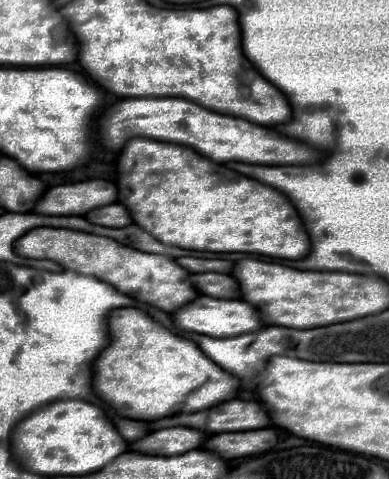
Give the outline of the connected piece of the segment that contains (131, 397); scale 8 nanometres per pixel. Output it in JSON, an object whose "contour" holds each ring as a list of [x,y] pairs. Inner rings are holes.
{"contour":[[[116,308],[108,312],[108,334],[110,342],[108,346],[98,354],[94,360],[94,378],[92,378],[92,390],[100,400],[104,400],[110,408],[116,410],[116,414],[130,418],[130,420],[158,420],[166,416],[174,416],[180,412],[198,412],[200,408],[212,408],[212,404],[220,400],[230,400],[236,396],[238,380],[224,372],[218,364],[208,360],[196,344],[192,344],[186,338],[180,338],[166,330],[162,324],[146,316],[138,308]]]}

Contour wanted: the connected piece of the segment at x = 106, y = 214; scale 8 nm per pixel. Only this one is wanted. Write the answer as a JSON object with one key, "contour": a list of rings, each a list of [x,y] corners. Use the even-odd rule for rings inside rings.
{"contour":[[[118,202],[116,204],[108,204],[108,206],[94,208],[84,218],[88,222],[92,222],[92,224],[108,226],[108,228],[124,228],[124,226],[132,224],[132,220],[128,216],[128,210],[122,204],[118,204]]]}

